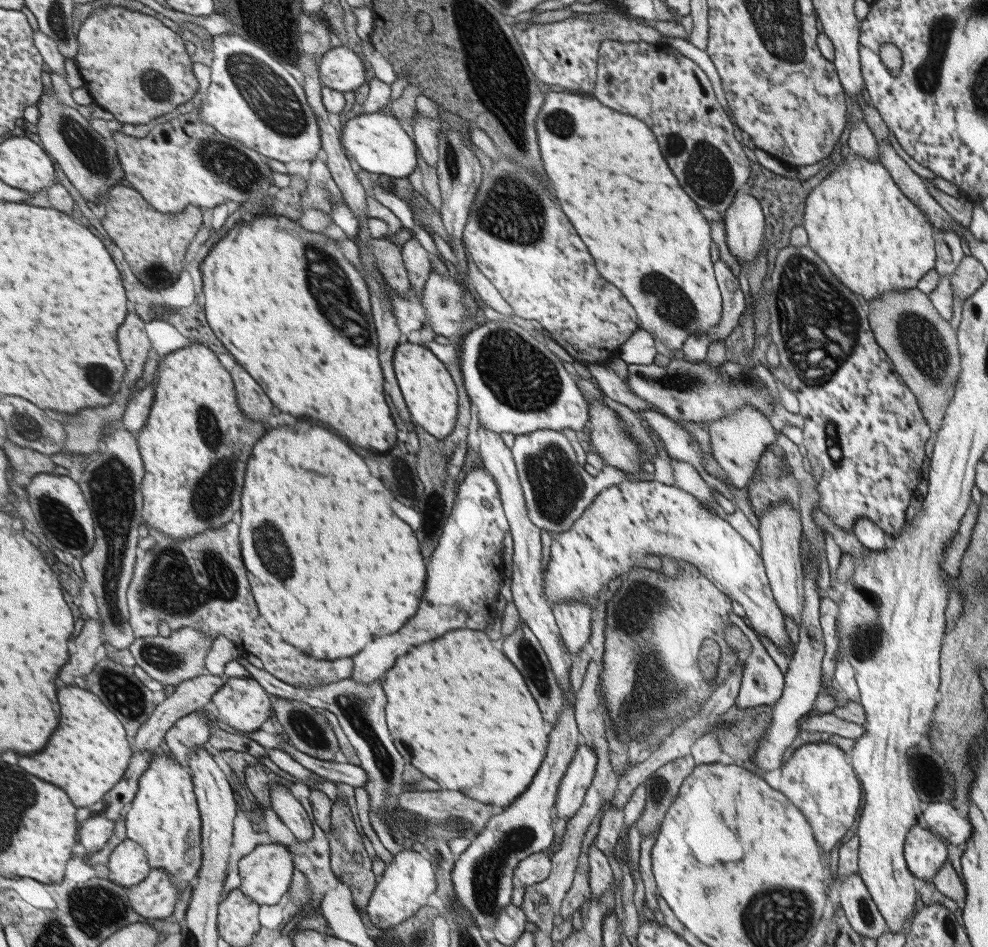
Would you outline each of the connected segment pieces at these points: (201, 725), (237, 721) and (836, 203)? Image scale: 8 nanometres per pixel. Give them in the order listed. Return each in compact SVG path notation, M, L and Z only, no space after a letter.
M195 711L177 720L177 723L167 731L165 742L170 748L170 754L173 754L183 766L189 766L191 753L197 747L203 747L209 740L209 724L206 715Z
M252 677L228 679L213 695L213 704L219 714L217 722L242 734L264 728L275 716L271 694Z
M849 152L839 164L805 198L802 227L808 246L822 258L831 273L855 294L871 299L887 291L903 291L915 287L917 280L933 268L933 228L926 215L911 199L903 194L891 174L878 160L869 161Z

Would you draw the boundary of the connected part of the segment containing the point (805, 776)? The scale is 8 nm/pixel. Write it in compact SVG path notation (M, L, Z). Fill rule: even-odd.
M805 743L795 749L789 759L780 766L781 777L777 790L785 794L802 814L806 816L811 830L814 831L815 842L823 853L827 853L837 840L852 830L851 824L861 811L861 794L859 782L845 762L843 752L836 745L829 743Z

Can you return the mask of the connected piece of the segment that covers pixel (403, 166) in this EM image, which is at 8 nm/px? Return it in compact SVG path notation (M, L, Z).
M389 101L372 113L362 113L349 119L343 126L341 142L359 168L373 174L405 178L417 166L415 143L401 128L399 120L389 109Z

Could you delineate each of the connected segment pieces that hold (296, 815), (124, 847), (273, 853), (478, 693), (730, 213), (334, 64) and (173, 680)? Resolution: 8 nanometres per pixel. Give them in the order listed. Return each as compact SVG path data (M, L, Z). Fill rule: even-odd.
M271 783L271 802L274 811L299 841L307 841L315 837L312 814L291 794L287 785Z
M129 838L113 849L107 867L110 871L108 878L127 888L143 882L152 870L147 850Z
M265 840L255 847L253 852L244 855L239 861L239 874L243 878L240 889L243 894L247 894L251 900L259 904L279 904L289 890L291 878L293 878L293 852L288 850L287 845L282 843Z
M453 630L453 632L443 634L443 638L435 638L431 642L413 646L411 654L405 654L403 658L399 658L399 662L395 662L395 670L387 670L387 674L383 676L383 692L387 696L385 724L387 724L387 730L389 730L391 738L393 738L395 748L401 754L405 750L407 752L407 762L411 766L415 766L423 776L435 780L445 790L459 790L459 792L469 790L471 794L467 794L467 796L473 798L473 800L503 809L509 806L527 788L527 784L531 782L533 774L537 772L537 768L539 768L539 764L543 760L545 746L547 746L549 724L545 724L541 720L541 714L539 714L539 710L535 706L535 700L529 696L521 674L513 668L513 664L499 650L495 650L491 646L489 638L483 632L477 632L477 630Z
M747 191L735 192L734 201L722 217L726 247L735 255L737 264L753 263L759 253L764 234L764 218L760 206Z
M341 45L326 52L319 66L323 86L341 93L354 91L365 82L361 58L346 46Z
M187 626L173 631L169 638L160 634L137 638L130 646L130 652L136 660L136 664L145 669L149 676L164 685L176 687L185 680L210 674L207 667L207 653L211 651L213 643L215 643L215 638L209 636L205 630L195 630L195 628Z

